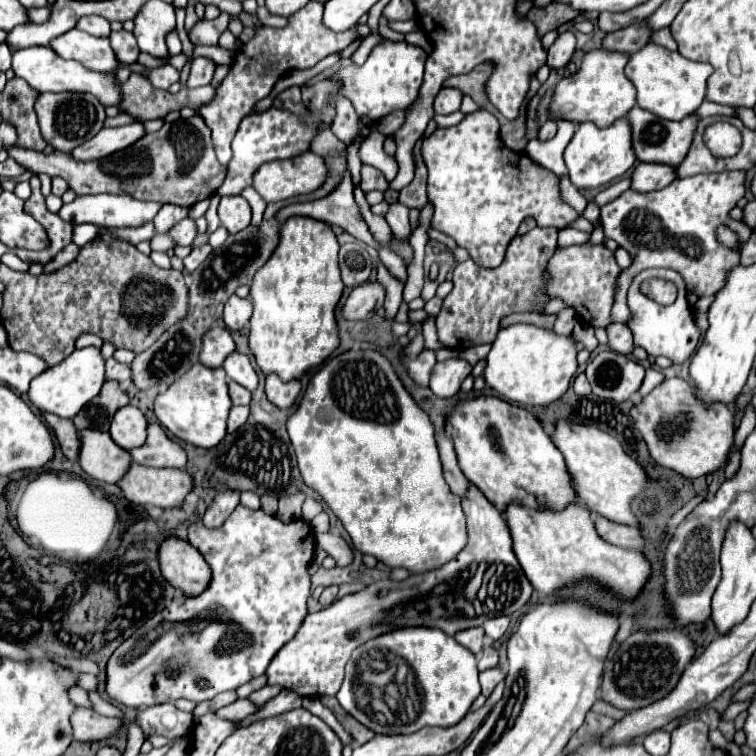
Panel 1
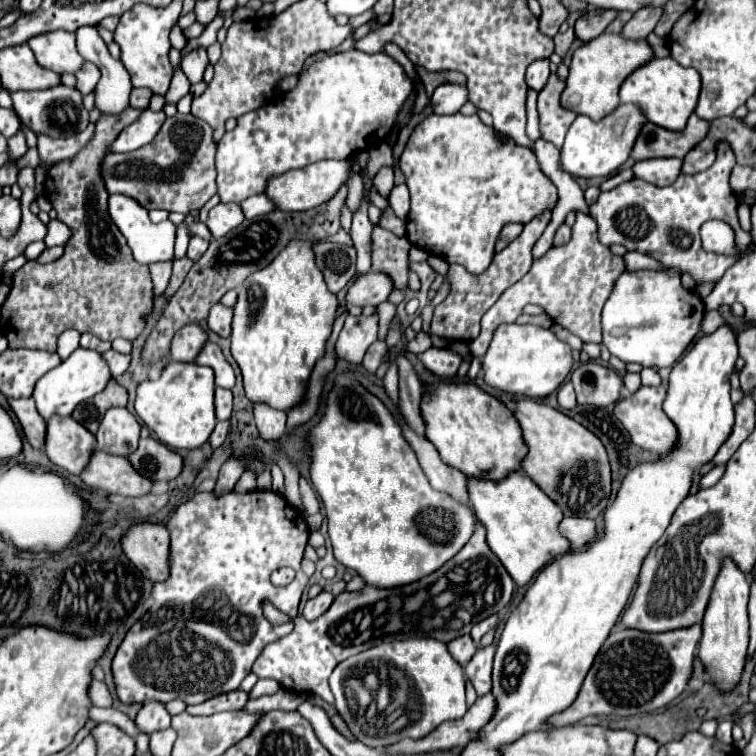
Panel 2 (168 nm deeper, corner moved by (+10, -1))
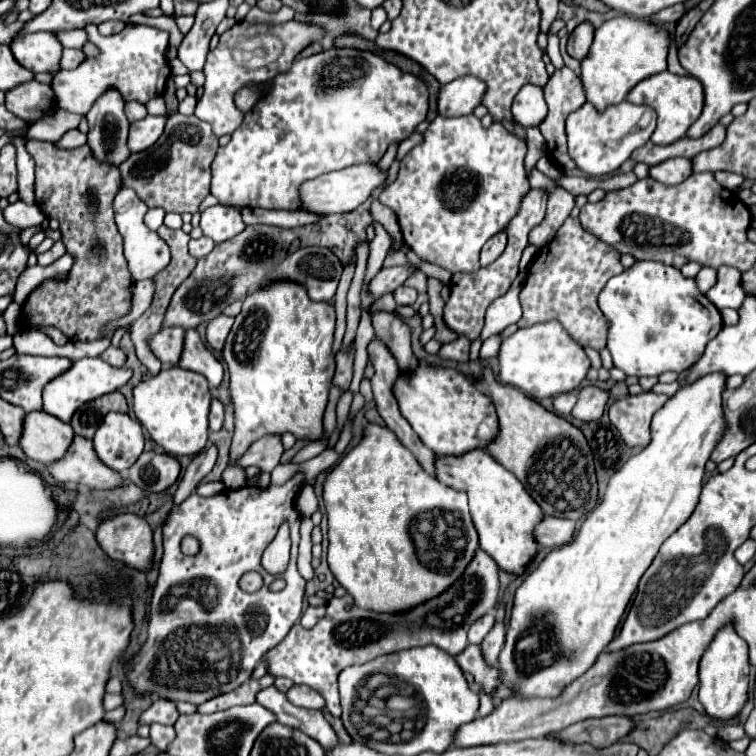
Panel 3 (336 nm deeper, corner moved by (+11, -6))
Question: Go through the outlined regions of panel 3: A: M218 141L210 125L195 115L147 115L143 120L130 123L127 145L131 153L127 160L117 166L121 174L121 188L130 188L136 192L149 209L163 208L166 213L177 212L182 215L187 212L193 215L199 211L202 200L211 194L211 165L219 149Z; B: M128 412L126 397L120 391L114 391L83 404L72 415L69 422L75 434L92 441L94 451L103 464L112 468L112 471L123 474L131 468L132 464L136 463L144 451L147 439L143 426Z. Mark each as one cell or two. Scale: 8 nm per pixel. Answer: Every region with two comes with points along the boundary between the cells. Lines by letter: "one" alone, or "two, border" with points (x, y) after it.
A: two, border (167, 116), (163, 131), (157, 140), (145, 149), (131, 153)
B: two, border (127, 413), (110, 411), (93, 433), (92, 440)

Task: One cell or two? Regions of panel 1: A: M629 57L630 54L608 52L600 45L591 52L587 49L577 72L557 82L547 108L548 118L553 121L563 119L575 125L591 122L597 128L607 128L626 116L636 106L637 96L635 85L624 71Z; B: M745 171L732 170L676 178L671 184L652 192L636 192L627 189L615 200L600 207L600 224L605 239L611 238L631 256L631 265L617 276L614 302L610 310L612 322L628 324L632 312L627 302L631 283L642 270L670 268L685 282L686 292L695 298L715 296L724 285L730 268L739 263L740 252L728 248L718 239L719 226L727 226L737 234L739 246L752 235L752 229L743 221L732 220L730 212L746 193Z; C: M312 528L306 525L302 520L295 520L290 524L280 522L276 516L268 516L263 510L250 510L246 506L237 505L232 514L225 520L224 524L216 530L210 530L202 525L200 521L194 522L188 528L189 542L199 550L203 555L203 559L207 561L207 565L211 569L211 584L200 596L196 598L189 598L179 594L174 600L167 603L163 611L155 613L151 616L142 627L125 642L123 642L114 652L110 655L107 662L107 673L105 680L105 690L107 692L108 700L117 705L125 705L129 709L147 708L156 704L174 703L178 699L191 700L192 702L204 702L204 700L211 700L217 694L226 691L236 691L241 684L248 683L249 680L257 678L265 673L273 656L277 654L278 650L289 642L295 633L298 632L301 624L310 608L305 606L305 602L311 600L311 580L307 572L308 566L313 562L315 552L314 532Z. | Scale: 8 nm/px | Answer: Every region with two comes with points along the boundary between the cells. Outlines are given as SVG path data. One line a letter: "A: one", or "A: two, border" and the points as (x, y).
A: one
B: one
C: one

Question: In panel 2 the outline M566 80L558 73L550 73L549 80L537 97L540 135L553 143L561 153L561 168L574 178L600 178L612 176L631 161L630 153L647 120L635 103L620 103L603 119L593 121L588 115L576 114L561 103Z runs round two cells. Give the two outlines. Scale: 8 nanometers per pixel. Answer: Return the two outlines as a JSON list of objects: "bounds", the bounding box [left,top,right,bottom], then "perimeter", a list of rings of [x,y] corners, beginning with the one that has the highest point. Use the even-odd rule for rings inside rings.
[{"bounds":[537,73,577,150],"perimeter":[[[550,73],[549,80],[537,97],[540,135],[560,150],[571,123],[577,117],[576,112],[566,109],[561,103],[565,87],[566,80],[561,79],[558,73]]]},{"bounds":[561,103,647,178],"perimeter":[[[620,103],[603,119],[593,121],[588,115],[577,114],[568,129],[561,153],[561,168],[574,178],[612,176],[631,161],[630,153],[647,120],[635,103]]]}]

